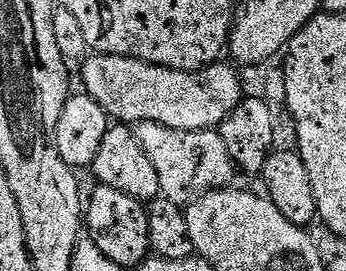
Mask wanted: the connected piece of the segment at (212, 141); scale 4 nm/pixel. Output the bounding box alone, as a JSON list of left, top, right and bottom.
[134,121,236,207]

